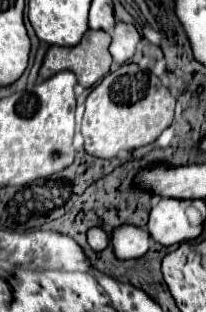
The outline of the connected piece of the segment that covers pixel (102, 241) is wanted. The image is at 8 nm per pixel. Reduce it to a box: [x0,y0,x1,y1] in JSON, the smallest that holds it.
[88,227,108,251]

